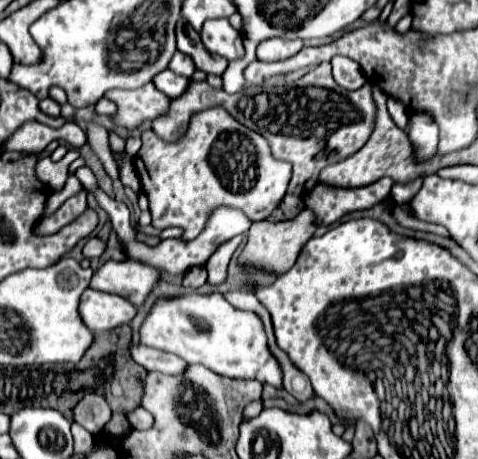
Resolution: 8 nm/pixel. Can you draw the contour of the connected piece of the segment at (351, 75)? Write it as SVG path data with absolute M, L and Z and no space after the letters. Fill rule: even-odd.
M346 57L332 59L332 77L344 89L360 89L366 83L366 77L360 65L356 65L356 61Z

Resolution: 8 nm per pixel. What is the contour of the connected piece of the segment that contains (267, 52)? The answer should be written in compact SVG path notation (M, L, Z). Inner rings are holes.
M266 39L258 45L260 61L282 61L296 55L304 47L302 39Z

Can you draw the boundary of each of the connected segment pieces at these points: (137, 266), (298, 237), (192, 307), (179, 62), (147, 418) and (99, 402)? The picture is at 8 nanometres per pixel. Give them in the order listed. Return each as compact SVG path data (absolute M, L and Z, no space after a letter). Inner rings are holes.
M108 261L94 271L90 287L120 295L132 305L140 305L158 277L160 275L156 271L146 269L146 265L140 261Z
M304 209L298 217L294 217L290 221L282 221L282 223L270 223L270 221L252 223L248 237L246 237L246 247L240 255L240 265L258 267L258 269L266 269L266 271L274 271L274 273L282 275L296 263L296 259L302 251L302 245L308 243L308 239L316 233L316 229L318 229L316 217L310 209Z
M186 293L186 295L178 295L178 297L158 299L152 305L146 319L142 321L140 343L148 345L148 347L162 349L162 351L168 351L168 353L174 353L174 355L182 357L186 363L200 363L200 365L208 367L210 371L214 371L218 375L224 375L224 377L258 379L260 383L270 383L276 389L282 387L282 371L280 371L278 361L268 351L262 321L250 311L234 309L220 293L208 293L208 295Z
M180 51L174 53L174 57L170 59L168 67L170 67L174 73L178 73L178 75L182 75L182 77L188 77L188 79L190 79L192 73L196 71L196 67L192 65L192 59L190 59L190 57L184 57L184 53L180 53Z
M136 407L136 409L128 411L126 417L128 417L128 421L130 421L130 425L134 429L148 429L148 427L152 427L152 415L146 409L142 409L142 407Z
M86 395L74 409L72 409L72 419L74 423L82 425L86 431L98 435L104 425L110 421L112 411L106 407L104 397L98 395Z

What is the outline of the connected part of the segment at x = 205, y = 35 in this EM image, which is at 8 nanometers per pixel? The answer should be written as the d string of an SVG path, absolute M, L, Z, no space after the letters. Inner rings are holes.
M228 19L206 21L200 35L202 35L202 41L210 53L222 55L228 61L242 57L242 53L244 53L240 33L228 23Z

